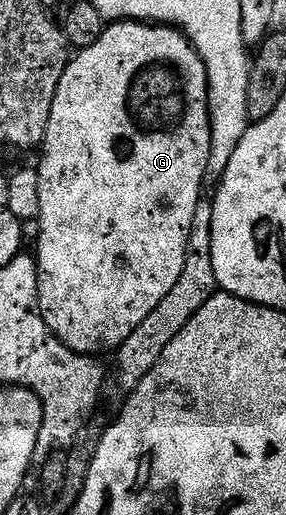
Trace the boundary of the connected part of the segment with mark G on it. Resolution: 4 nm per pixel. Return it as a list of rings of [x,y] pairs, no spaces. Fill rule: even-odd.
[[[115,21],[110,25],[104,26],[101,37],[93,45],[82,48],[78,52],[79,55],[70,60],[63,74],[63,80],[57,85],[57,93],[53,97],[53,109],[49,113],[49,125],[45,129],[45,137],[41,144],[41,152],[43,156],[37,162],[37,170],[39,173],[39,188],[41,189],[41,209],[39,210],[39,224],[41,225],[41,237],[37,244],[37,262],[39,264],[39,308],[41,309],[41,317],[45,317],[45,325],[49,325],[52,333],[58,337],[69,349],[73,349],[82,355],[90,355],[92,357],[102,356],[102,351],[108,353],[114,352],[129,337],[129,333],[133,333],[133,329],[137,329],[137,325],[141,325],[141,321],[145,321],[145,317],[149,317],[149,313],[153,313],[153,309],[157,309],[157,305],[161,305],[161,301],[165,301],[165,297],[169,293],[169,289],[173,289],[173,285],[177,285],[177,277],[181,277],[181,269],[185,269],[185,253],[189,245],[189,233],[193,229],[193,213],[197,213],[197,205],[199,200],[204,198],[205,184],[203,178],[207,172],[209,165],[209,157],[211,156],[211,110],[207,102],[209,101],[209,77],[205,73],[205,61],[201,61],[201,57],[197,53],[195,46],[187,40],[187,36],[177,27],[170,25],[156,25],[146,21]]]

